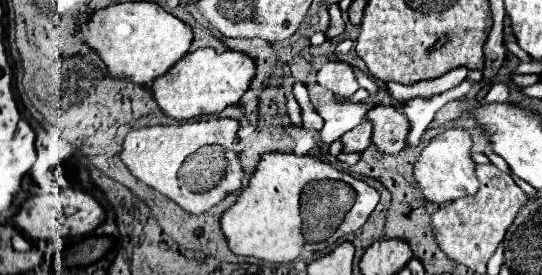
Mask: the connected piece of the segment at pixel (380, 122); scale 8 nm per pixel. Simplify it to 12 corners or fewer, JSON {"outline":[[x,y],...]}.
{"outline":[[392,105],[368,111],[378,151],[406,147],[408,119]]}

